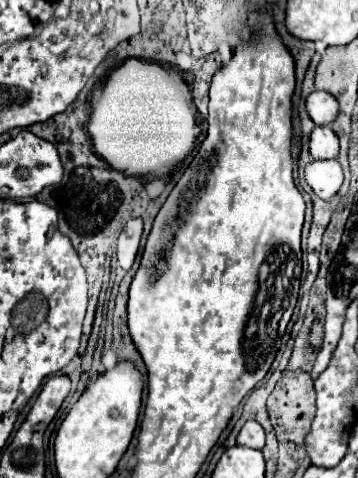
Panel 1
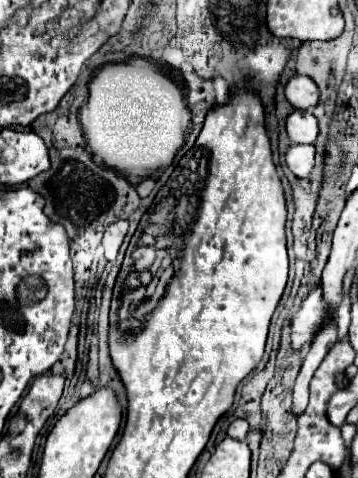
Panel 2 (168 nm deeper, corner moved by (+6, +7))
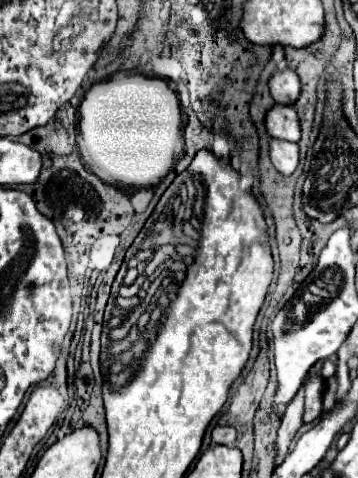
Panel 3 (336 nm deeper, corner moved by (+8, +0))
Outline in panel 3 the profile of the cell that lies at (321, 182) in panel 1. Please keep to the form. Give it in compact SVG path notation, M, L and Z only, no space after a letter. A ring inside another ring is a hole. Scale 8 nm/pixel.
M272 139L272 143L270 143L270 159L272 159L274 167L282 175L292 175L296 171L296 167L298 167L298 161L300 161L300 147L298 147L298 143Z

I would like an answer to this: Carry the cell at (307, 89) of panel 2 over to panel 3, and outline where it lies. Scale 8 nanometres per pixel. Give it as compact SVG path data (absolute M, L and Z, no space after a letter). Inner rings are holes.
M292 69L276 71L270 79L270 93L278 105L294 105L302 93L298 75Z

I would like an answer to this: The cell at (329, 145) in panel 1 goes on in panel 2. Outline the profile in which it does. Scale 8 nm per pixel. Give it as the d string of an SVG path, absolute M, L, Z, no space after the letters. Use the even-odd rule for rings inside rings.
M294 110L286 118L286 132L292 144L314 144L318 136L318 120L312 116L312 112Z

